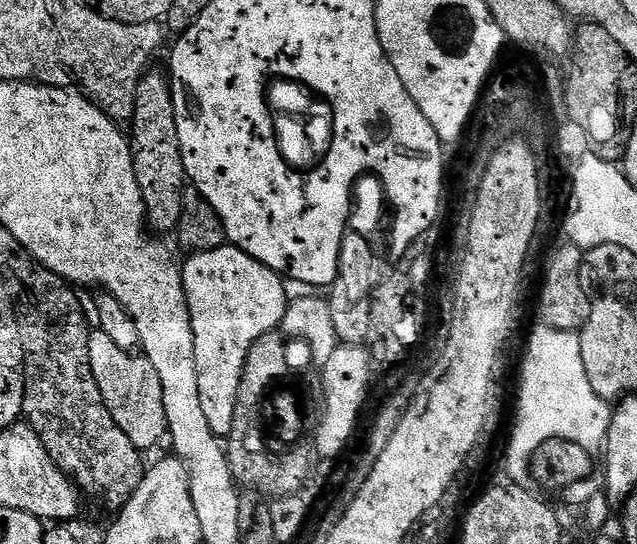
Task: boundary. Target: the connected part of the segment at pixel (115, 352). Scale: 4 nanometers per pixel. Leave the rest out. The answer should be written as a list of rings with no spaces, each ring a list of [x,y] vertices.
[[[95,330],[89,338],[89,366],[93,366],[97,390],[101,390],[101,398],[105,398],[105,406],[113,422],[121,426],[125,438],[129,438],[129,442],[133,442],[133,446],[140,450],[155,448],[162,440],[164,443],[168,435],[165,394],[161,378],[147,357],[121,350],[105,333]]]

